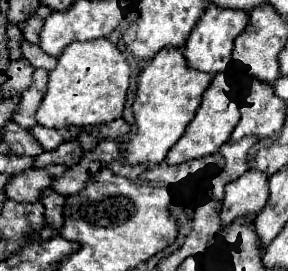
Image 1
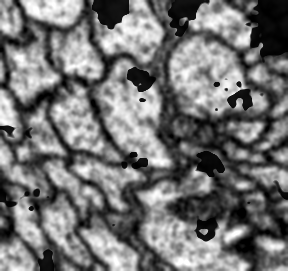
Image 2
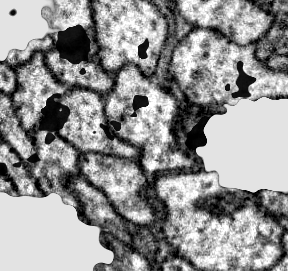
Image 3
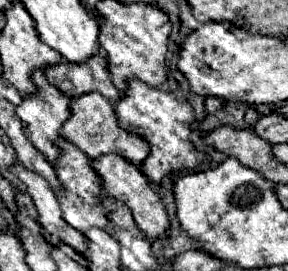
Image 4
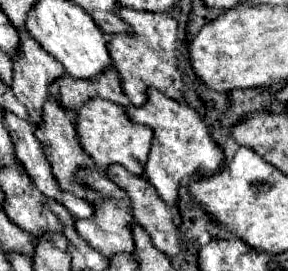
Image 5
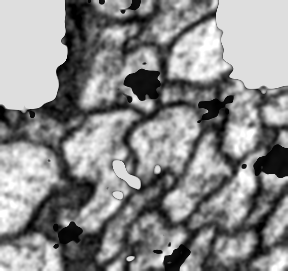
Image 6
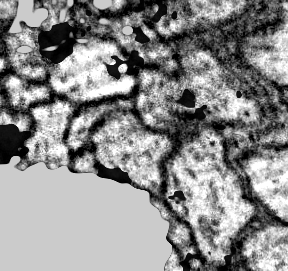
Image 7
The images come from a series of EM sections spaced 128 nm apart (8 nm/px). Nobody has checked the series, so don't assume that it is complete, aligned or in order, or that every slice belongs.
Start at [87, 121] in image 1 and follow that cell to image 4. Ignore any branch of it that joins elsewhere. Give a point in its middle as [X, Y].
[219, 61]

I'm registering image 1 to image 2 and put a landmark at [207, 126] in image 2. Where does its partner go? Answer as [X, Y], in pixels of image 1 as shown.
[80, 126]

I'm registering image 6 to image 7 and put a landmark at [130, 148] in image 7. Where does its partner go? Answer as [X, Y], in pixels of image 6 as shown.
[157, 148]

